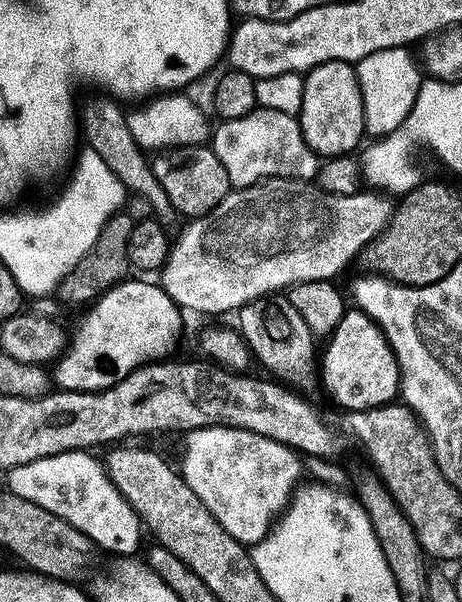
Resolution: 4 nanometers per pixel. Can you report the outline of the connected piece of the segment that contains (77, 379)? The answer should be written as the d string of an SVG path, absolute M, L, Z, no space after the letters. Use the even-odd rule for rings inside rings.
M132 279L113 287L85 313L73 337L71 333L67 353L55 364L55 383L62 391L105 392L122 384L141 366L170 358L183 333L185 318L181 308L160 284Z

